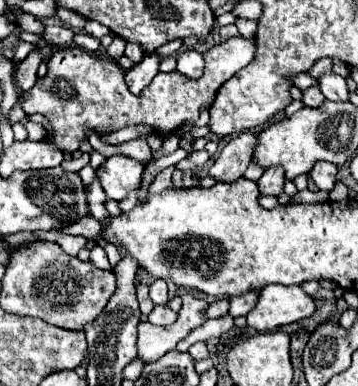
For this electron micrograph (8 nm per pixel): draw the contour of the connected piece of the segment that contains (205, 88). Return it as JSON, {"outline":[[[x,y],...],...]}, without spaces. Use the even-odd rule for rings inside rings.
{"outline":[[[233,37],[225,43],[215,45],[205,53],[205,73],[199,79],[187,79],[179,71],[157,73],[155,79],[145,87],[143,95],[129,95],[125,87],[125,73],[113,59],[89,55],[79,47],[57,49],[49,59],[47,75],[23,93],[23,111],[27,115],[41,113],[49,119],[55,129],[55,137],[49,143],[61,147],[61,151],[75,153],[79,143],[87,139],[87,131],[105,135],[129,125],[151,125],[155,133],[169,135],[181,127],[183,121],[197,121],[203,105],[215,99],[219,87],[255,57],[255,41]]]}

